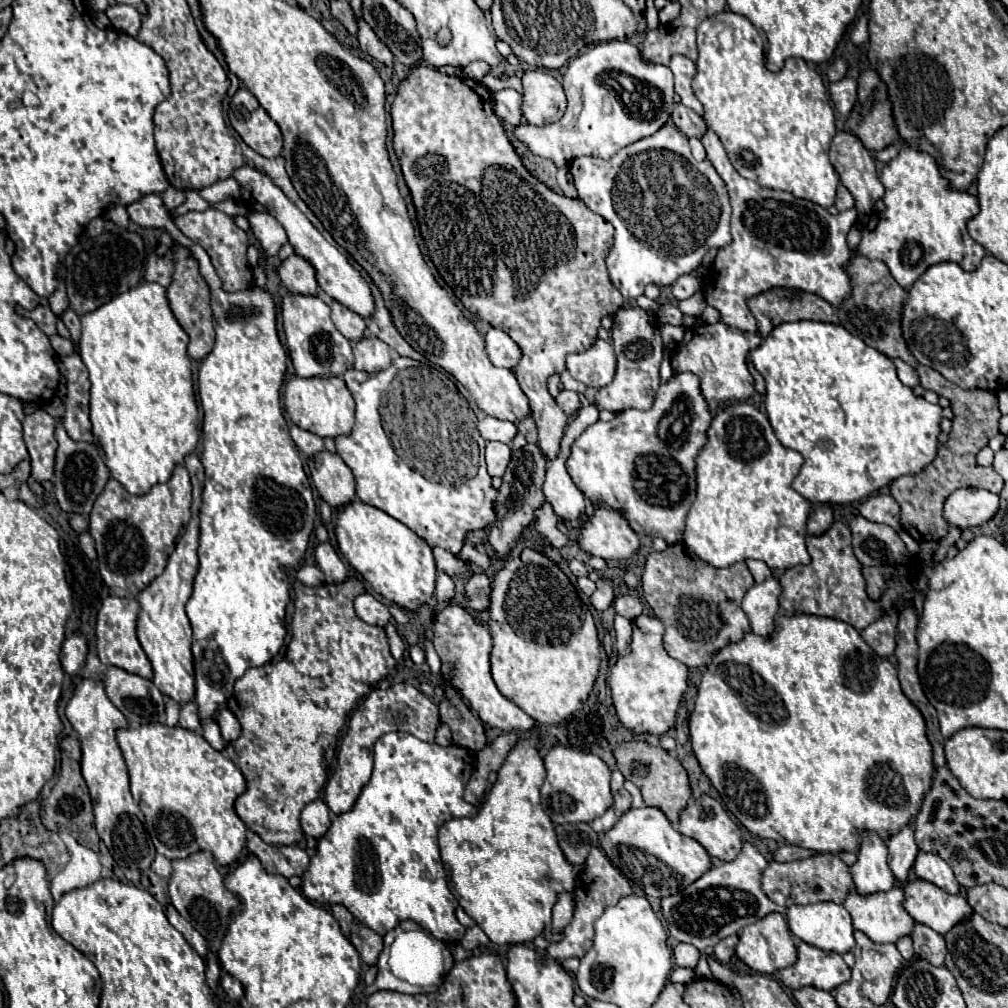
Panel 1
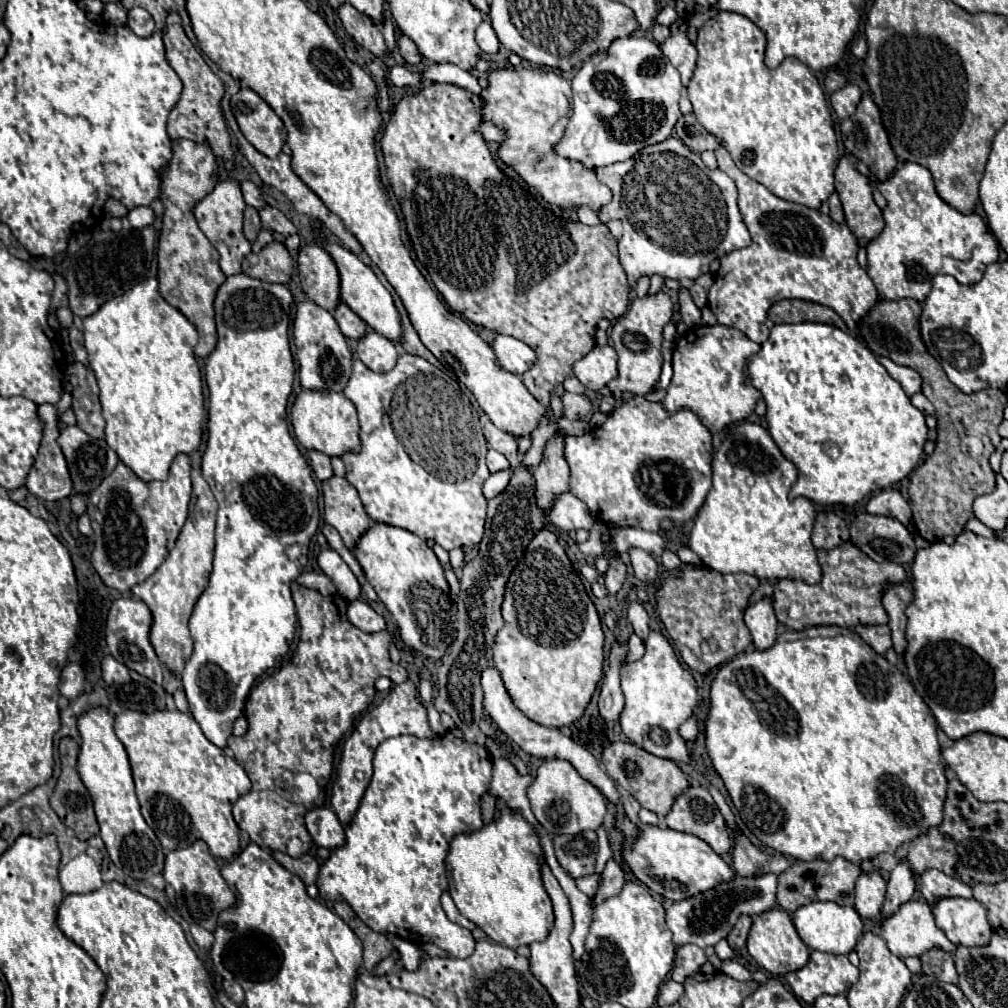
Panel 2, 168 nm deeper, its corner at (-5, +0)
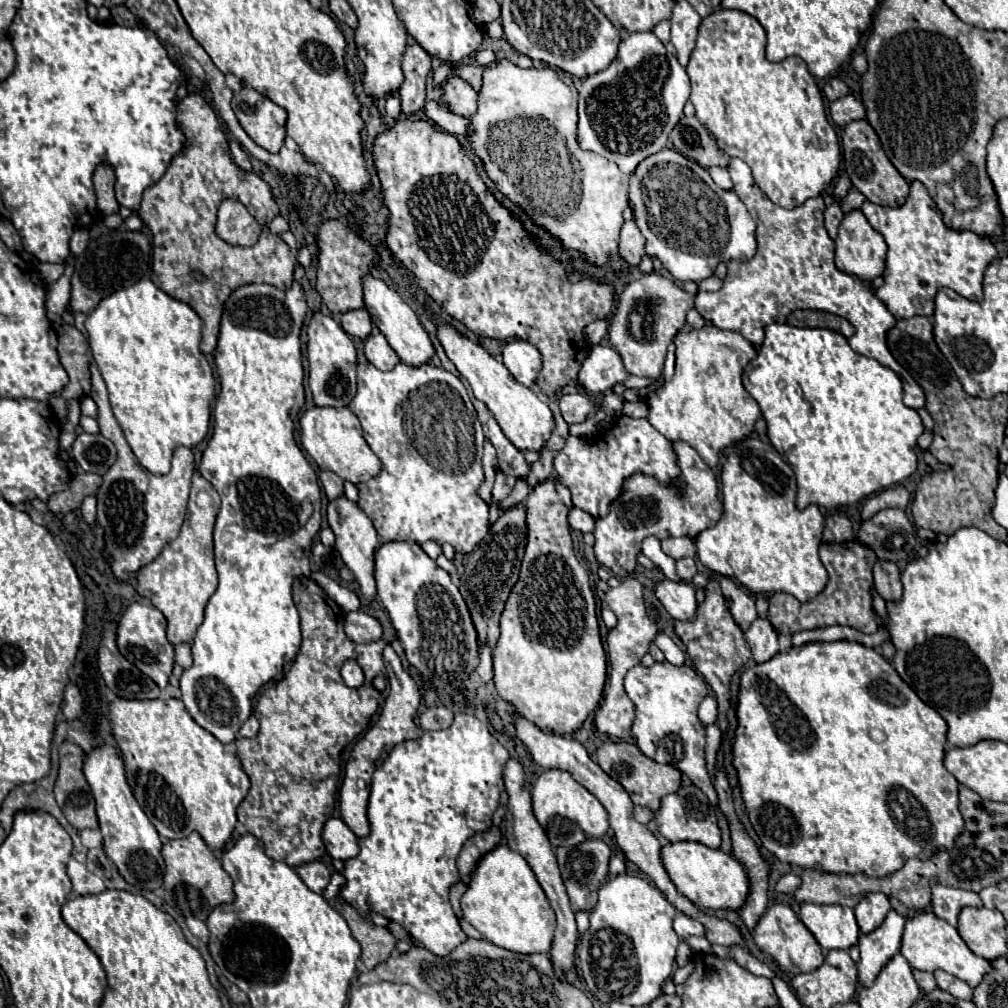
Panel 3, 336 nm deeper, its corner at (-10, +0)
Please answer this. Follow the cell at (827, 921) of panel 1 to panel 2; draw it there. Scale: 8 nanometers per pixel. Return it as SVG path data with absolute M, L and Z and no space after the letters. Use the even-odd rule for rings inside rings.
M811 902L807 906L801 906L793 914L793 924L809 948L831 954L849 954L863 934L863 920L855 908L843 908L835 902Z

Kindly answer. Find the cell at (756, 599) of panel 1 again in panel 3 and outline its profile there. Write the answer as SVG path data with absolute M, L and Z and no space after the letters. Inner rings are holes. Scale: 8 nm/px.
M756 618L744 634L756 662L766 662L778 654L778 634L768 618Z

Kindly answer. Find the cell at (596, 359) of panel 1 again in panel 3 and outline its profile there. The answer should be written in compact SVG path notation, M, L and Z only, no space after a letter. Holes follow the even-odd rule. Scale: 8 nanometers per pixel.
M594 346L588 354L588 358L580 366L578 384L586 392L604 392L612 388L616 382L624 382L628 378L628 372L622 364L620 354L616 354L610 346Z

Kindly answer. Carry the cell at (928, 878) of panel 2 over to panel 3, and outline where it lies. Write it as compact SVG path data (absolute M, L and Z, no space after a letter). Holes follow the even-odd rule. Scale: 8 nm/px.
M944 884L932 886L932 910L940 918L944 918L946 922L950 922L952 926L956 926L958 912L964 906L976 906L976 908L980 908L982 906L980 896L976 892L960 890L960 888L944 886Z

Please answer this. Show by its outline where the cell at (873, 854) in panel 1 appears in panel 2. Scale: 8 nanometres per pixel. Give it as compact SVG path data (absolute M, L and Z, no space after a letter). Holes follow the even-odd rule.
M861 874L855 886L855 910L863 920L875 920L885 900L885 882L873 874Z

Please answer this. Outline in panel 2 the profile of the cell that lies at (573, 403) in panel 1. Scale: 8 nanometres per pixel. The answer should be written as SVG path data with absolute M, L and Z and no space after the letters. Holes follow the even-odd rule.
M565 392L561 396L563 400L563 414L569 418L569 420L579 420L583 416L589 414L591 410L591 402L587 396L583 394L571 394L571 392Z

